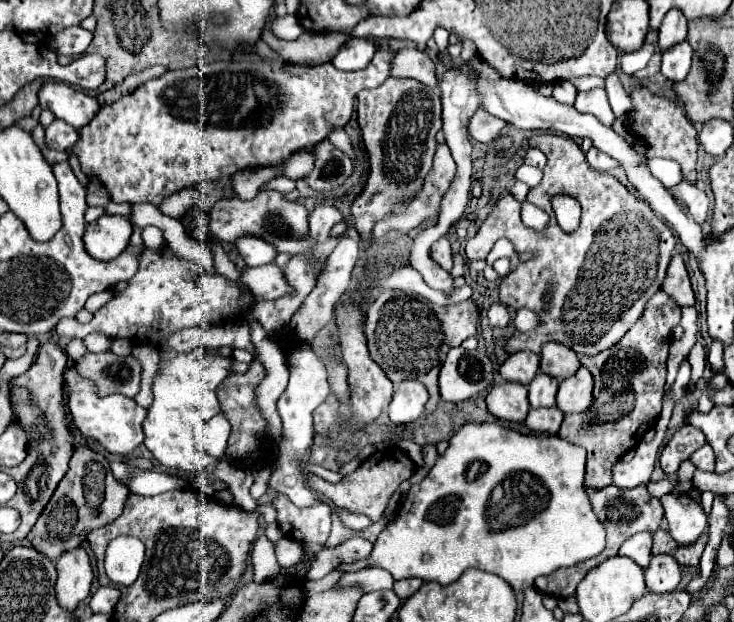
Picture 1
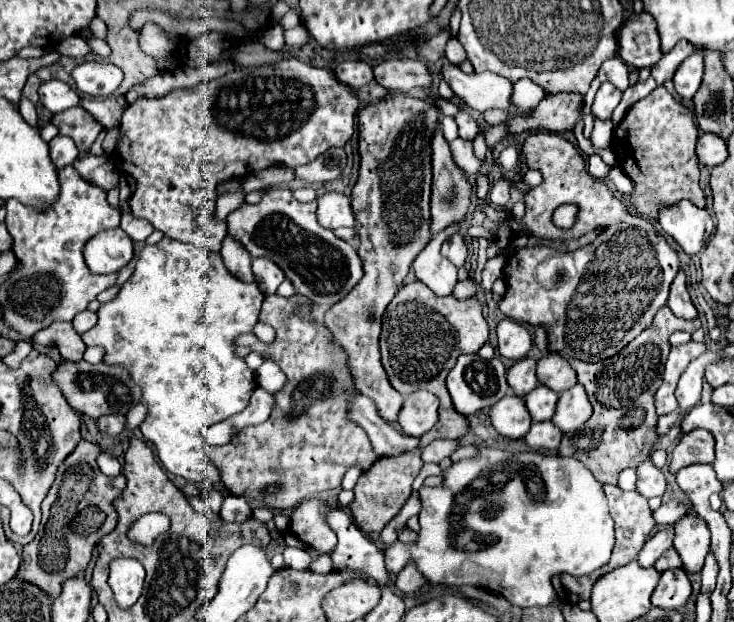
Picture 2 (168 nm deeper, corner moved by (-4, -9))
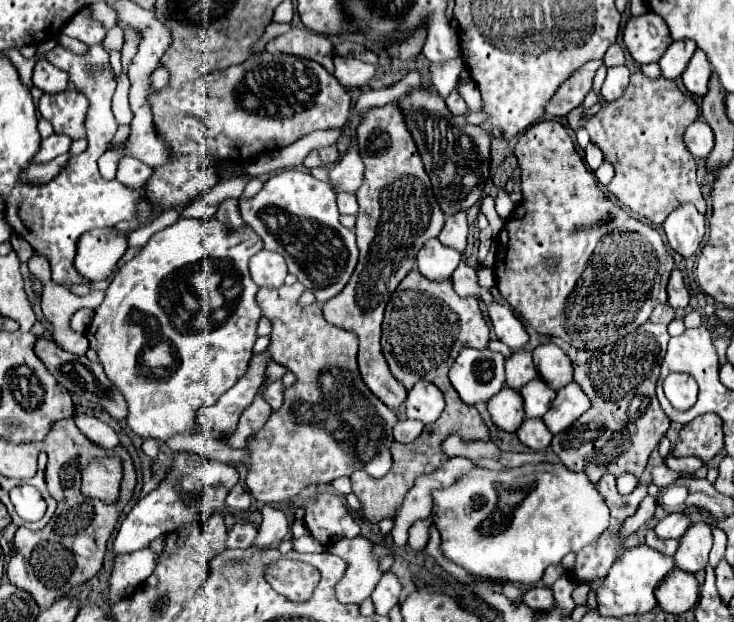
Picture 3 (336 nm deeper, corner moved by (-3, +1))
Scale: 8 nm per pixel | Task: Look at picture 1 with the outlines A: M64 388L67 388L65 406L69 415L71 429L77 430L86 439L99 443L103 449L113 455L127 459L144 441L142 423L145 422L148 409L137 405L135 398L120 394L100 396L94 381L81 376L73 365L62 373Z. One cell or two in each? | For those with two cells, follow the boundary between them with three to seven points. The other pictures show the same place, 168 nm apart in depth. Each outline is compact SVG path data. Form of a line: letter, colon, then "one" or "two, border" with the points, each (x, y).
A: one

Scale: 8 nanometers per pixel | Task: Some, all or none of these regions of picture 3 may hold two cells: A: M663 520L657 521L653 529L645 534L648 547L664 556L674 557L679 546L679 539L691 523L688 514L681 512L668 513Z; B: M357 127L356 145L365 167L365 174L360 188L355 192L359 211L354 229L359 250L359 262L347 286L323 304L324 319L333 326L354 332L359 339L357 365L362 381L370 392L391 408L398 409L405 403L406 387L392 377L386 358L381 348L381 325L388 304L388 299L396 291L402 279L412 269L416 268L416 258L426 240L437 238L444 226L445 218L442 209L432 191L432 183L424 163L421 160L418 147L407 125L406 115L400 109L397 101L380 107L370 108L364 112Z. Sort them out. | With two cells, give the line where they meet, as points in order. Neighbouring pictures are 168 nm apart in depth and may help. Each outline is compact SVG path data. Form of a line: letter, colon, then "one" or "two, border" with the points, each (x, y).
A: two, border (653, 529), (652, 531), (658, 537), (675, 538), (678, 540)
B: one

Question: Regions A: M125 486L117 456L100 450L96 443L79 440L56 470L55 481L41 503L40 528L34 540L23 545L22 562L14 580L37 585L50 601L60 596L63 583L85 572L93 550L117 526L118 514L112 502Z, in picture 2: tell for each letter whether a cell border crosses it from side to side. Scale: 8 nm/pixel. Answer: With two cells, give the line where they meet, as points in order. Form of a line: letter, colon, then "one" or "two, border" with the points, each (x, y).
A: two, border (100, 450), (95, 459), (98, 467), (107, 475), (117, 475), (120, 471)

